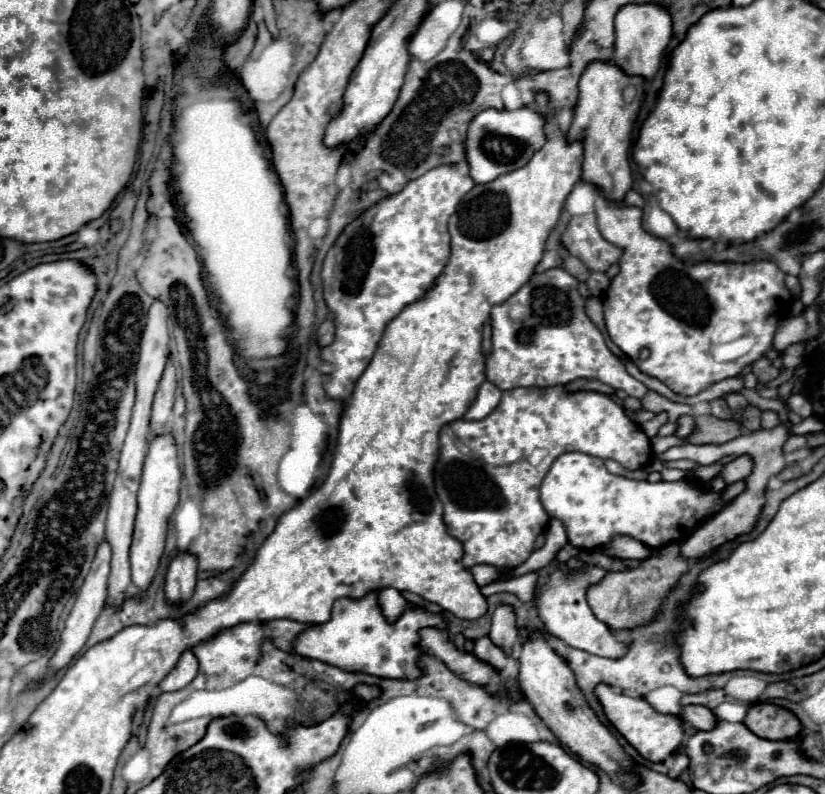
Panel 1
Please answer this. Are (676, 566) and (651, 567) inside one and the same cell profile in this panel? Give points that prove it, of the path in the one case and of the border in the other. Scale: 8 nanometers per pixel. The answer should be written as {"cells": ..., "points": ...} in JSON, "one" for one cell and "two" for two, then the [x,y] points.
{"cells":"one","points":[[654,563]]}

